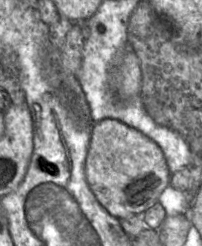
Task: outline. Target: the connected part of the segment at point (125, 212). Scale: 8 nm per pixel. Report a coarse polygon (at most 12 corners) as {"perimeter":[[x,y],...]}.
{"perimeter":[[114,119],[92,127],[87,183],[118,219],[159,201],[163,151]]}

